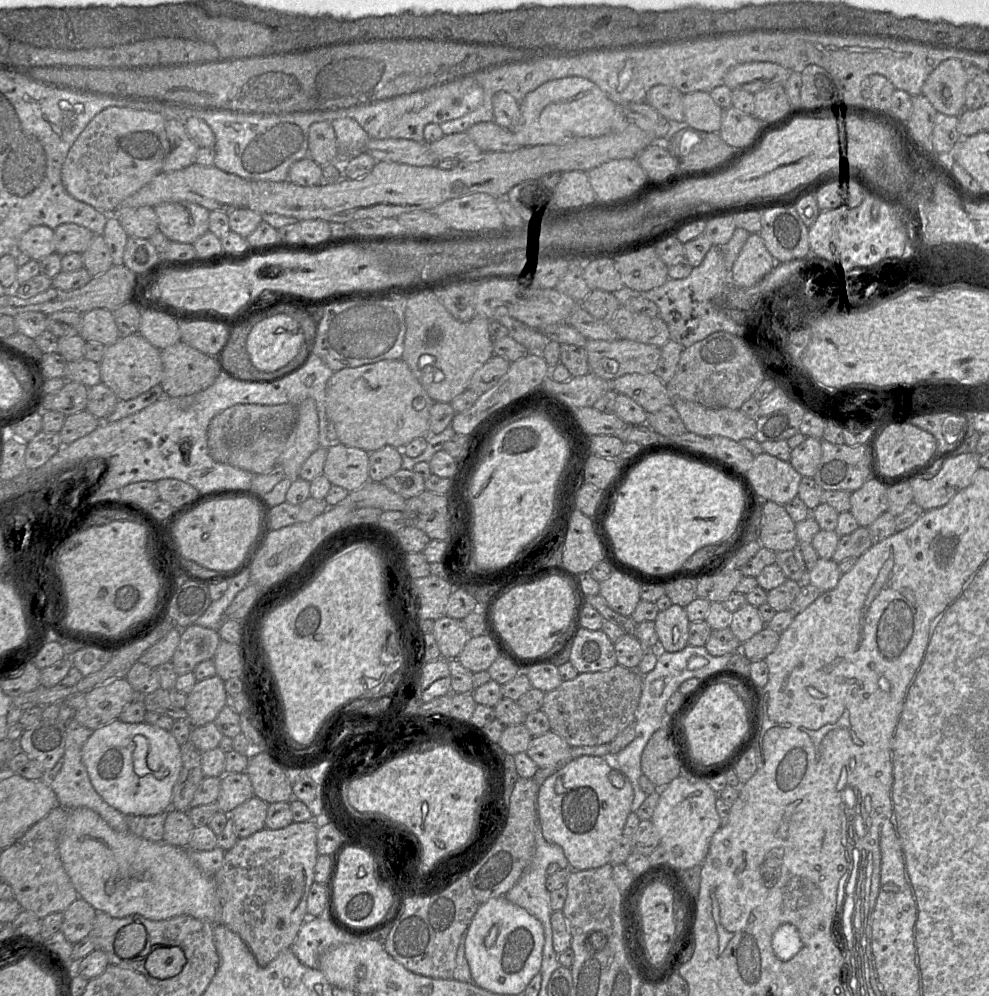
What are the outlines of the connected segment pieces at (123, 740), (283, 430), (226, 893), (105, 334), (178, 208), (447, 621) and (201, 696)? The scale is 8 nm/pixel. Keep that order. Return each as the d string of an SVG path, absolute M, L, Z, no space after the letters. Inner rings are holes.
M117 718L92 732L81 756L94 789L106 803L123 815L153 816L171 808L173 788L182 769L180 746L170 731L146 722L127 723Z
M237 404L216 415L207 430L208 453L218 463L263 474L278 465L286 441L297 421L297 406L292 404Z
M310 820L305 822L292 822L286 827L280 829L263 828L262 830L252 834L247 838L238 839L236 844L225 852L223 865L220 870L213 876L216 882L216 891L221 904L221 925L224 925L231 931L238 934L248 946L254 955L259 966L267 966L282 951L291 949L292 944L296 940L298 932L303 923L309 918L307 912L307 898L311 885L314 881L314 869L318 857L317 851L317 831L319 820Z
M96 308L82 314L79 335L84 341L100 342L105 347L121 337L113 311Z
M192 202L162 203L154 207L158 230L170 241L193 244L209 231L209 213Z
M443 616L434 621L432 631L441 657L444 659L457 659L467 641L471 638L464 629L462 621Z
M214 675L197 680L187 694L185 711L191 727L200 727L213 722L221 709L226 705L227 692L224 680Z

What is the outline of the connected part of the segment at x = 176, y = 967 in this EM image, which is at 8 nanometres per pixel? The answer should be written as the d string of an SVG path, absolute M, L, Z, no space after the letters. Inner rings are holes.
M165 946L149 954L145 967L155 979L168 980L182 972L186 961L185 954L180 947Z

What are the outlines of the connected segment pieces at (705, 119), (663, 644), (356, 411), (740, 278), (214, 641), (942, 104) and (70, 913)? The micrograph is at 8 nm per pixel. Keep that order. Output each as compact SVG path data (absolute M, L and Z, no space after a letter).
M694 92L683 97L684 124L693 129L719 133L722 111L710 93Z
M672 604L658 612L654 623L658 637L657 651L678 652L688 645L690 621L685 608Z
M403 359L381 360L372 364L365 364L355 368L344 368L334 372L326 384L326 414L329 418L329 421L332 422L336 428L338 441L346 446L363 449L366 452L374 452L385 446L406 446L416 438L426 437L429 434L430 410L433 403L434 401L429 397L408 364Z
M752 233L734 262L731 284L738 287L751 287L767 275L775 263L759 233Z
M195 623L182 629L171 659L177 675L192 672L200 662L212 659L220 640L217 630Z
M945 60L927 77L922 96L939 114L958 117L964 110L965 66L957 60Z
M78 897L63 912L61 932L71 944L78 943L90 935L96 914L89 903Z

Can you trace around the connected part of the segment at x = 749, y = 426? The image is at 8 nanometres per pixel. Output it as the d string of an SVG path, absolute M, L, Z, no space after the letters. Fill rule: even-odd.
M673 400L673 406L687 431L701 436L721 436L739 442L745 438L753 438L757 431L756 418L749 418L737 409L707 408L698 403L685 400Z

